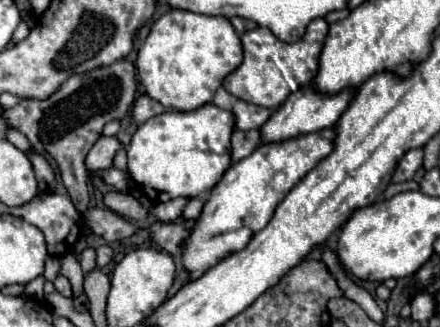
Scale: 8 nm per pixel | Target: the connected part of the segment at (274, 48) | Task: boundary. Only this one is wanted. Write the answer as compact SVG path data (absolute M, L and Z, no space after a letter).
M321 17L313 19L303 35L305 39L299 39L295 43L279 41L267 27L257 27L253 31L245 31L241 35L243 63L231 75L225 77L223 87L231 95L235 95L237 99L243 99L247 103L253 103L259 107L269 107L269 109L279 107L287 99L287 95L297 91L303 83L311 83L313 77L317 75L317 57L323 47L323 41L327 37L327 31L329 31L327 21Z

